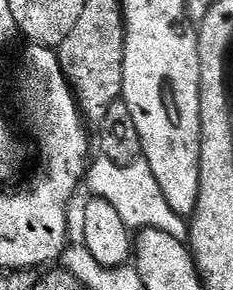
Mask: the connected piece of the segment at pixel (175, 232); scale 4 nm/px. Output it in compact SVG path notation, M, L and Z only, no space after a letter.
M104 153L98 154L98 159L96 156L89 171L90 179L92 194L104 198L113 205L126 227L137 231L144 228L163 230L167 231L172 238L179 239L180 242L187 243L190 240L189 227L181 218L184 216L167 203L166 196L163 195L150 165L145 160L138 159L130 165L122 166L115 164Z

